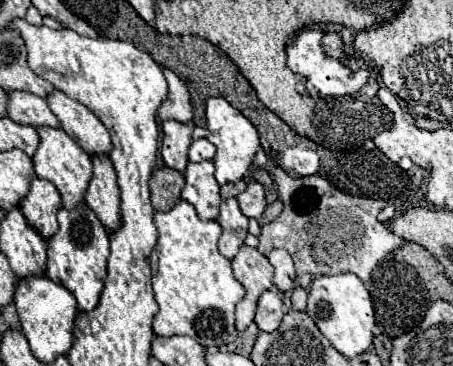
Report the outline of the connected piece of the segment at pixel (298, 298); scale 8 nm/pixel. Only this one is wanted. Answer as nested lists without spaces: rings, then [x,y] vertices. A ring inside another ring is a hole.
[[[297,286],[293,290],[293,296],[291,296],[291,302],[293,302],[293,308],[295,310],[305,310],[307,308],[307,290],[303,290],[301,286]]]

